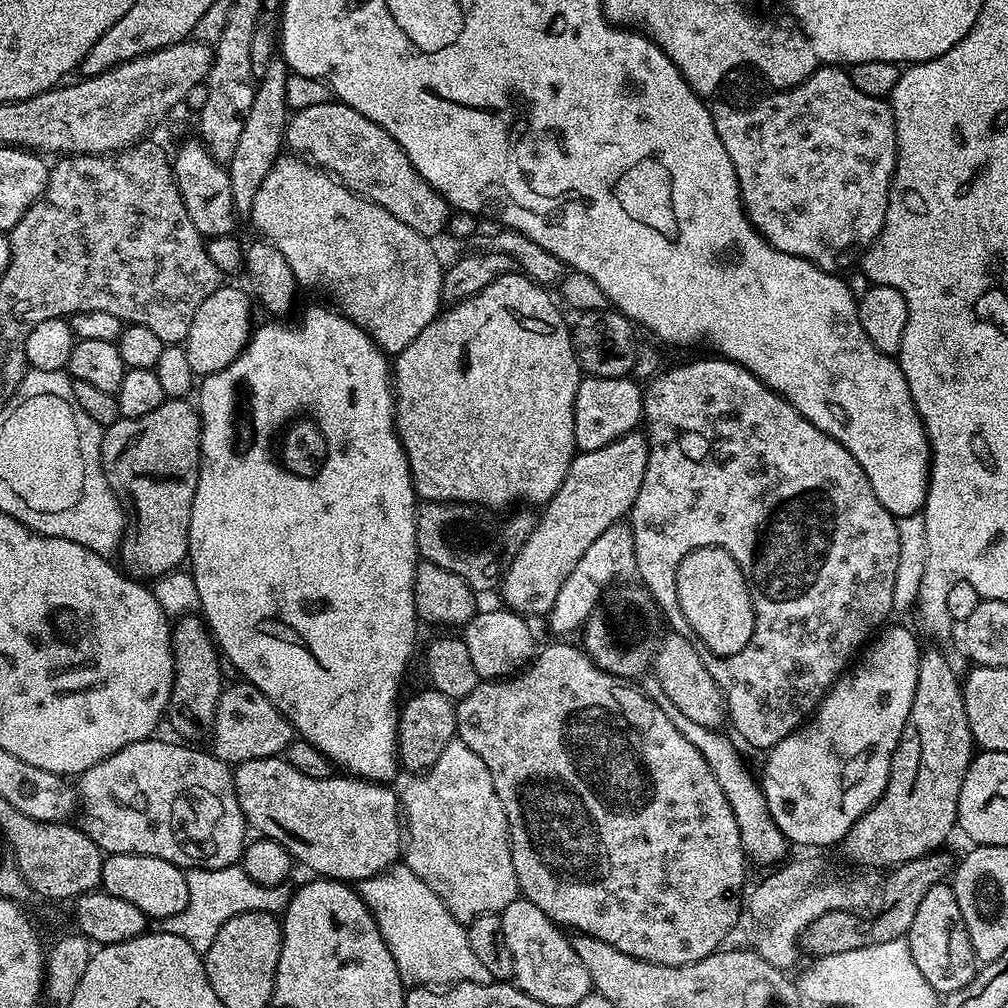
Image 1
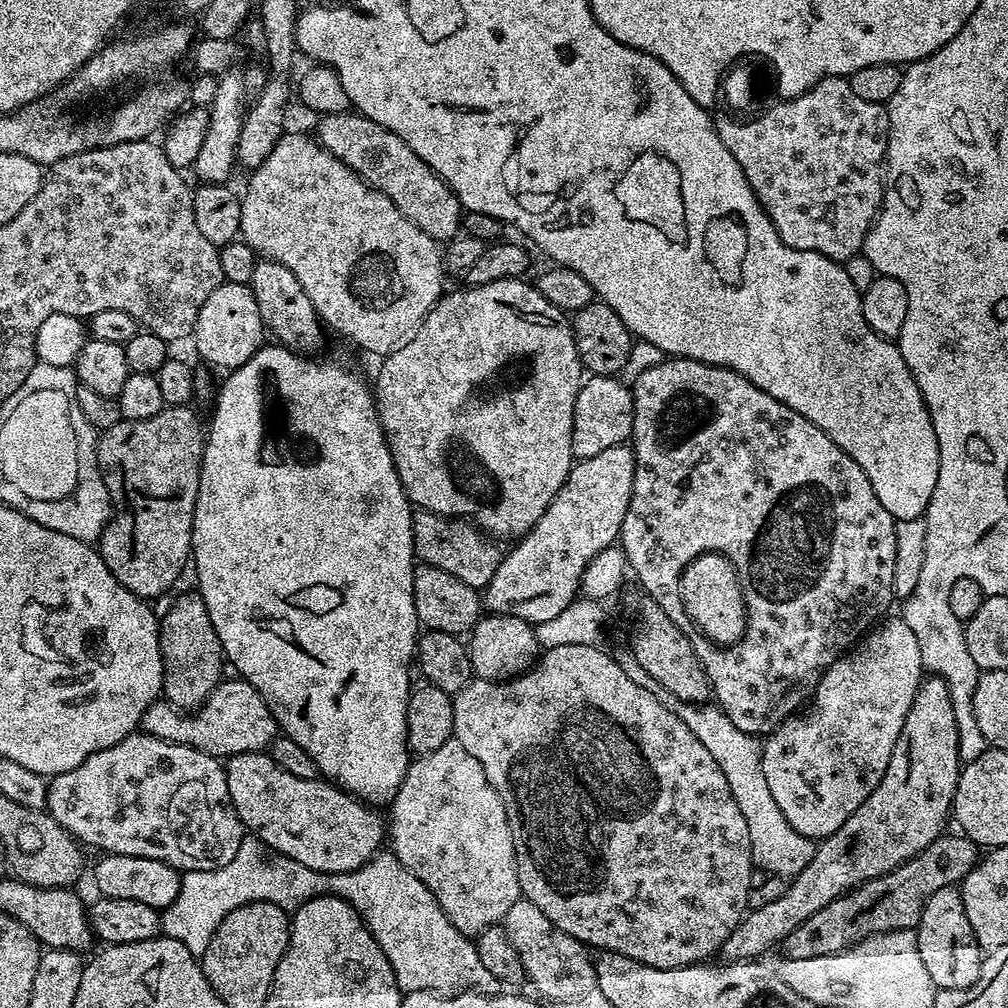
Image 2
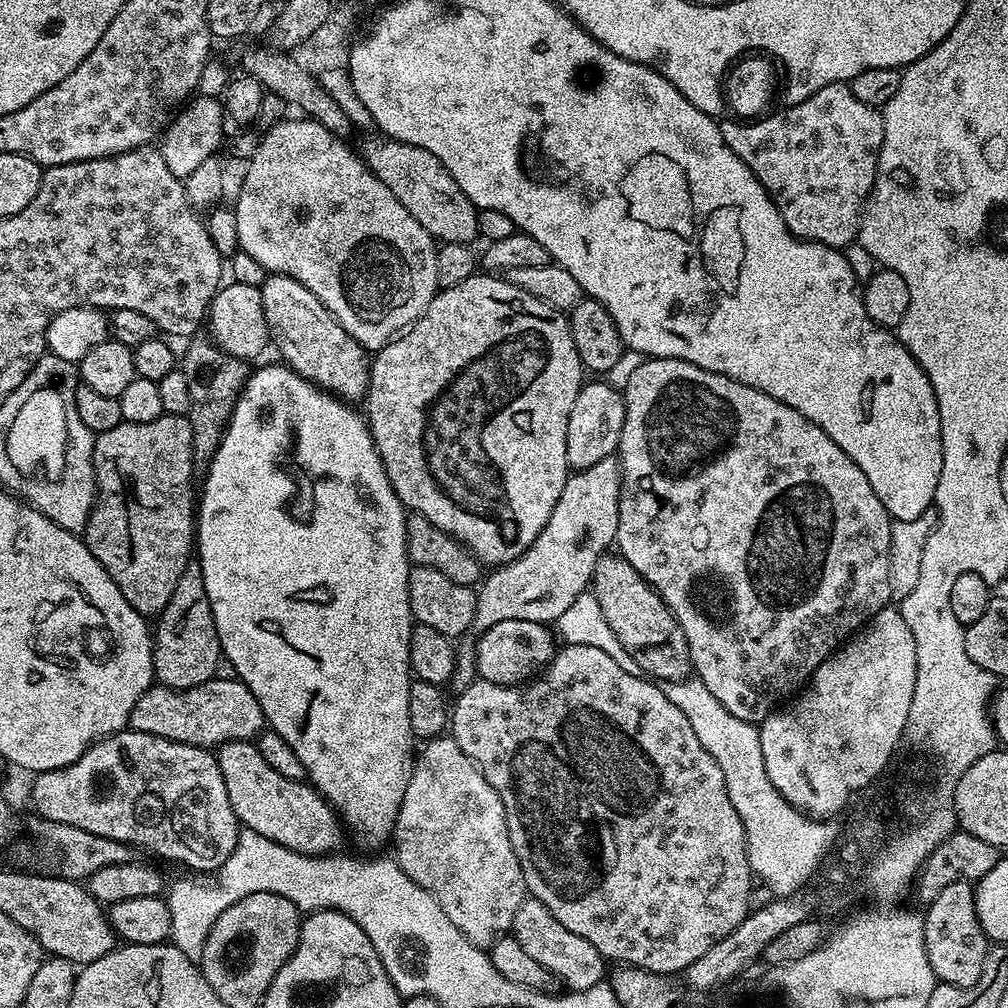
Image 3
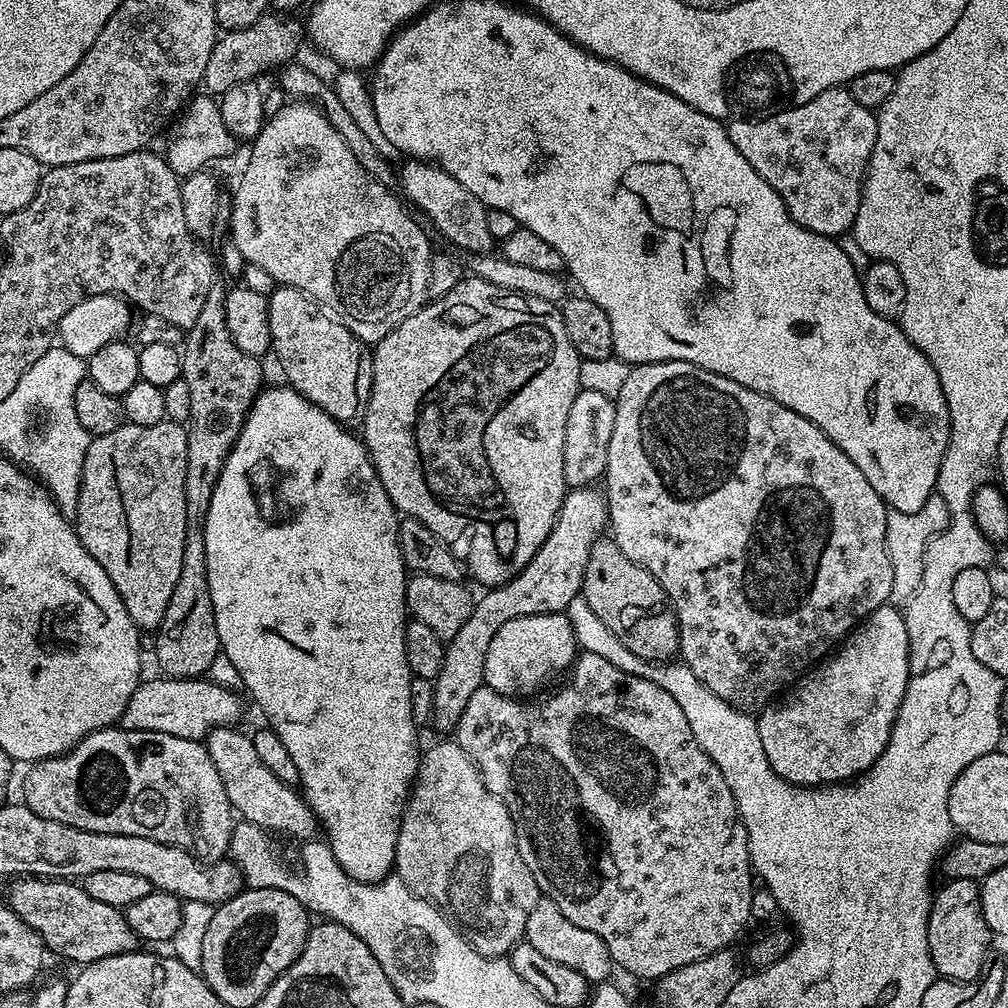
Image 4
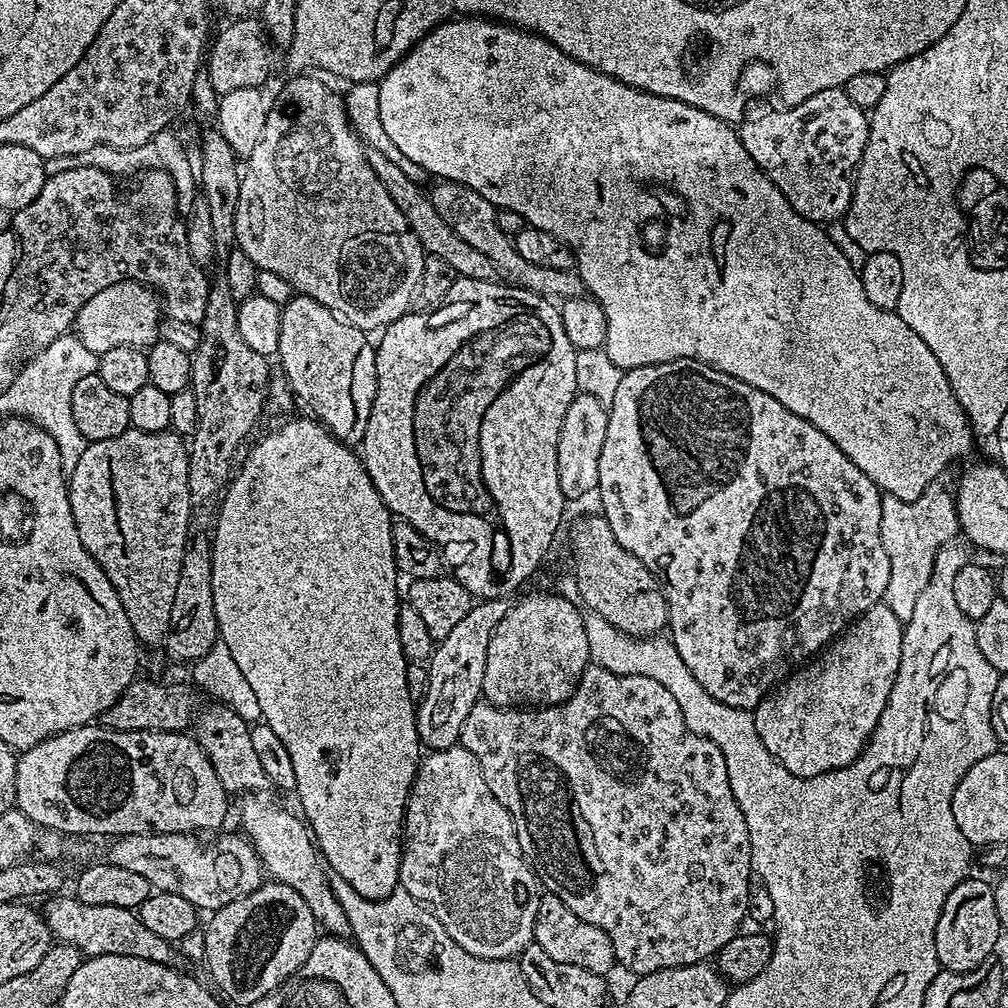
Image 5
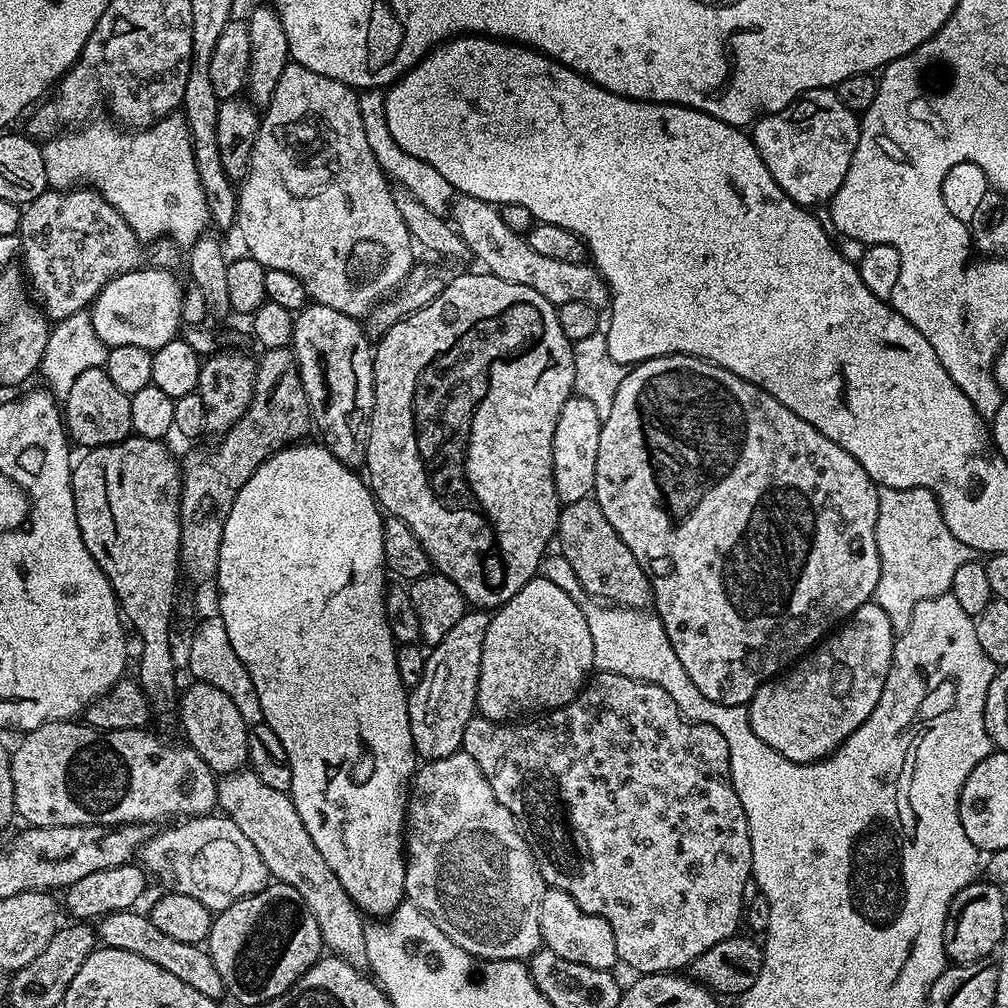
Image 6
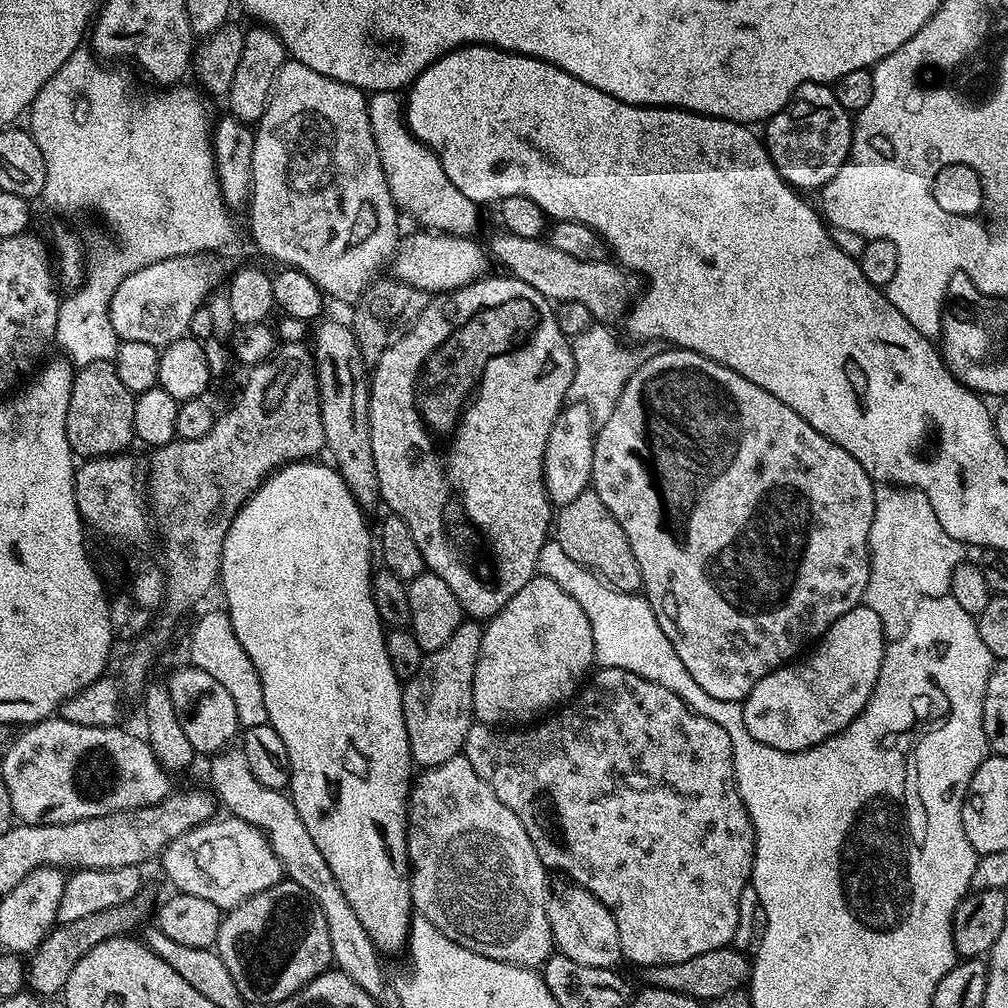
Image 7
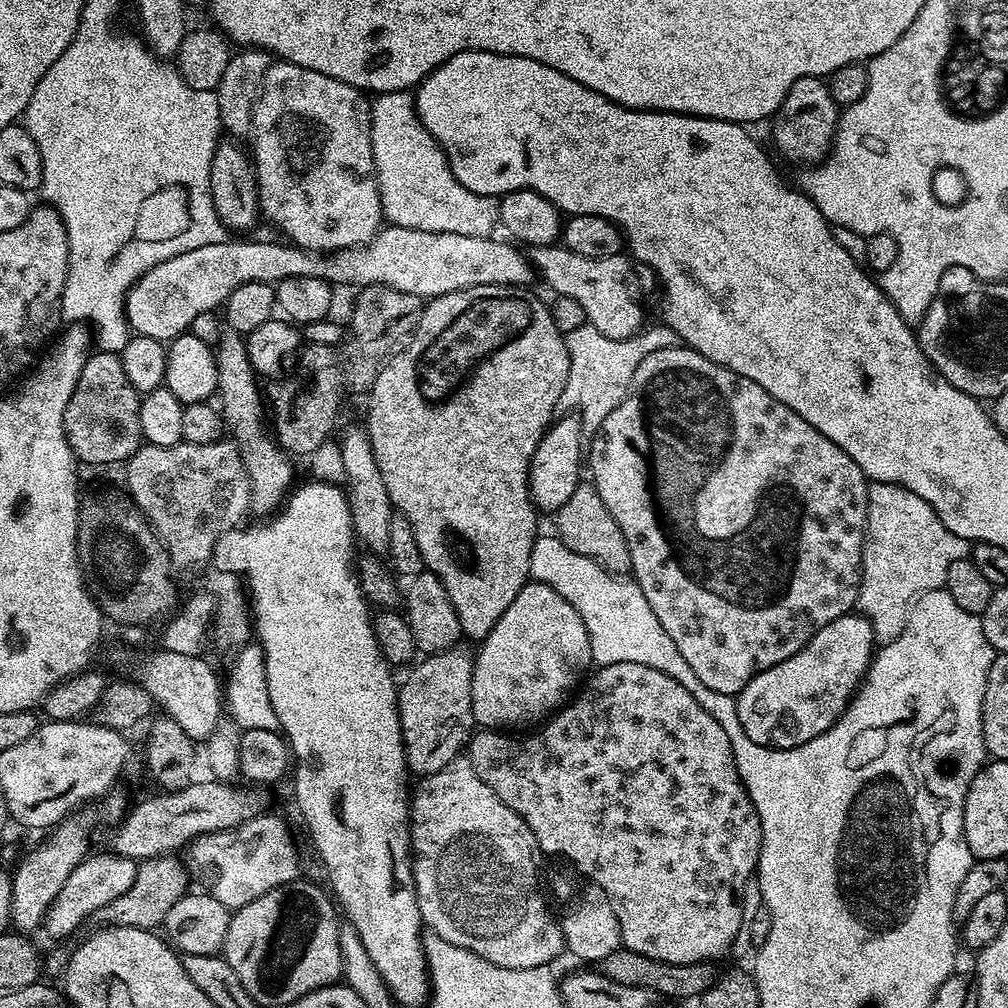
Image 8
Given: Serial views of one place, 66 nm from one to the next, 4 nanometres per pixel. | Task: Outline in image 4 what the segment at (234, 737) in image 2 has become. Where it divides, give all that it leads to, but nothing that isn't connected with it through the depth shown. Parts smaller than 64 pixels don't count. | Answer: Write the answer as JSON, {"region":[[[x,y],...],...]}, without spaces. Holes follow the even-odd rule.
{"region":[[[207,678],[161,679],[141,679],[134,694],[130,694],[130,702],[126,702],[126,710],[122,710],[119,727],[131,732],[174,734],[174,738],[203,741],[215,728],[239,725],[244,712],[239,691],[218,686]]]}

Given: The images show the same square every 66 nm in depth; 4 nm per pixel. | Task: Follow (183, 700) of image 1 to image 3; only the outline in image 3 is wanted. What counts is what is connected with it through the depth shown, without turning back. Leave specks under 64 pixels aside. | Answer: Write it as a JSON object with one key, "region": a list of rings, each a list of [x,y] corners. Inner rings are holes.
{"region":[[[199,561],[188,562],[156,623],[158,626],[156,628],[155,625],[153,633],[152,662],[155,666],[155,679],[163,687],[184,691],[216,676],[223,652],[214,626],[213,611],[206,598],[206,586],[202,581]]]}

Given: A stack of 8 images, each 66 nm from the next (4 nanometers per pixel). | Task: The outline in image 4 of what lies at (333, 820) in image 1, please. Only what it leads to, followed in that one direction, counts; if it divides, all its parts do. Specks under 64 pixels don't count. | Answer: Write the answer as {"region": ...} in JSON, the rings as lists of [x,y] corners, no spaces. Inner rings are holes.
{"region":[[[232,726],[215,728],[206,738],[210,762],[214,762],[218,778],[222,778],[222,786],[226,786],[226,798],[233,809],[243,819],[254,822],[269,834],[285,832],[288,836],[297,836],[300,842],[315,837],[318,821],[308,801],[293,785],[278,782],[276,775],[258,759],[258,753],[254,751],[254,742],[247,731],[236,731],[240,730]]]}

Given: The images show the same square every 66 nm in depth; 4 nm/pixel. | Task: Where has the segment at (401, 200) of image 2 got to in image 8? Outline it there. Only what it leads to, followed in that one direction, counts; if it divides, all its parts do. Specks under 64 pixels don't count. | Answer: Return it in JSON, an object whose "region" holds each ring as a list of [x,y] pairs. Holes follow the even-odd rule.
{"region":[[[549,246],[547,248],[533,248],[530,252],[532,267],[540,276],[553,288],[556,296],[569,296],[575,298],[582,305],[582,310],[586,310],[588,323],[593,324],[606,338],[615,340],[625,340],[636,335],[645,327],[644,319],[648,316],[648,303],[652,300],[652,295],[657,295],[658,281],[656,271],[650,266],[633,260],[631,255],[621,254],[610,258],[586,258],[582,254],[574,254],[563,246]]]}

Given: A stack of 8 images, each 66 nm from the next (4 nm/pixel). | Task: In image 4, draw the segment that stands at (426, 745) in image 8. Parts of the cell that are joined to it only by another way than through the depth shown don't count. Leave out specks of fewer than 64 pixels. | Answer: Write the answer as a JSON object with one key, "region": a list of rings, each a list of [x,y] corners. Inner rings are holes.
{"region":[[[595,487],[573,488],[565,495],[560,516],[534,558],[530,558],[522,571],[505,584],[487,589],[483,593],[485,596],[473,603],[470,618],[466,618],[462,630],[447,641],[442,670],[438,670],[432,686],[434,706],[431,727],[444,732],[440,734],[448,734],[455,729],[462,718],[462,710],[466,710],[466,702],[470,702],[470,694],[484,684],[486,650],[490,646],[490,638],[498,634],[501,626],[524,615],[564,612],[572,599],[581,595],[586,558],[590,556],[594,542],[605,535],[608,527],[608,506],[605,497]]]}

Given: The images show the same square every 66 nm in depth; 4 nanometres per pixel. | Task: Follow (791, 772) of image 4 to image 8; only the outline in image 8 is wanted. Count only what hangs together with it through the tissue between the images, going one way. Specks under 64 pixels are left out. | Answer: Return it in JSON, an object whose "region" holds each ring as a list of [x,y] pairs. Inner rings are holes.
{"region":[[[849,614],[834,618],[798,654],[786,658],[786,662],[778,662],[778,666],[770,666],[770,670],[762,670],[750,678],[750,682],[736,696],[736,713],[738,722],[742,722],[742,730],[746,730],[746,738],[750,742],[758,742],[767,748],[797,748],[810,738],[818,738],[841,714],[843,714],[856,689],[860,687],[872,662],[876,635],[870,622],[859,614]]]}

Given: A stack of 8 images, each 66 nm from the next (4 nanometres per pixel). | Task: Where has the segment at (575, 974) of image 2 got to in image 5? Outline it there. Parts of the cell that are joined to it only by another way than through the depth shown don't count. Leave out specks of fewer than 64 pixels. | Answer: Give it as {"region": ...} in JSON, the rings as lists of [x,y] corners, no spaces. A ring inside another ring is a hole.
{"region":[[[544,892],[538,902],[538,918],[534,918],[533,941],[554,962],[570,962],[570,966],[582,966],[582,970],[590,970],[602,977],[609,975],[611,968],[617,967],[614,946],[610,946],[610,938],[598,926],[590,926],[590,922],[582,922],[578,914],[570,911],[570,906],[562,902],[553,892]]]}

